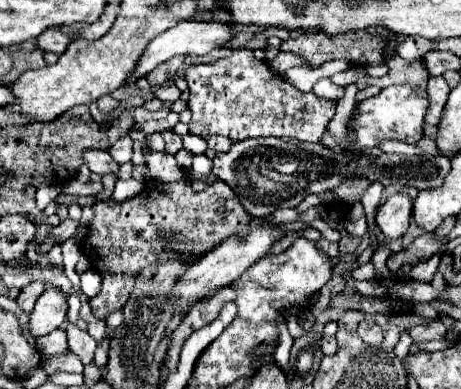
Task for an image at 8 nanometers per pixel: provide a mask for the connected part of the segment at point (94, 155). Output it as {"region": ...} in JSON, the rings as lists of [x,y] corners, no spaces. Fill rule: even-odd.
{"region":[[[89,149],[85,153],[85,165],[97,173],[97,175],[107,175],[107,173],[113,173],[113,175],[119,175],[119,165],[111,159],[111,155],[107,151],[95,151],[95,149]]]}

